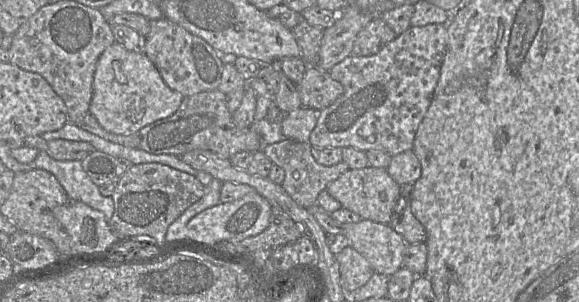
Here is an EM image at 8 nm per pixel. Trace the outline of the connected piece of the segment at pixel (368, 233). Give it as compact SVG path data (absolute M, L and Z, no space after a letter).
M318 204L309 207L308 210L327 235L340 234L345 236L349 240L349 245L367 259L374 272L391 276L403 266L407 243L390 224L377 223L366 219L357 223L341 223L334 220L330 213Z

